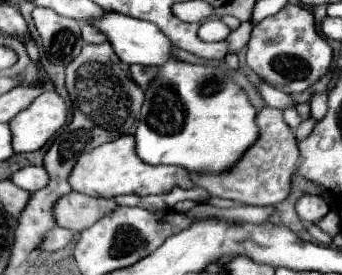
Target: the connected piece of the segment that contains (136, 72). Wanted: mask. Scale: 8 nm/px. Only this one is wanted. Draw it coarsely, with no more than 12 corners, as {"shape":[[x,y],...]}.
{"shape":[[131,65],[131,77],[147,87],[157,67]]}

